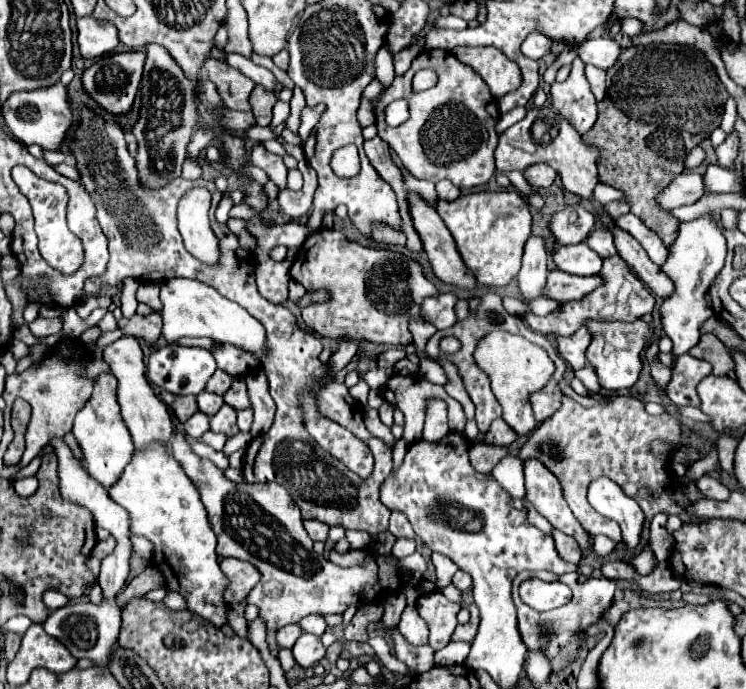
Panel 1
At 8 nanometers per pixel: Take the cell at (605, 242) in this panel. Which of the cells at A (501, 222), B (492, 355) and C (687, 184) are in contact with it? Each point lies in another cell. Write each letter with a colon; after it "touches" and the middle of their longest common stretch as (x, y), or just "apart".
A: apart
B: apart
C: apart

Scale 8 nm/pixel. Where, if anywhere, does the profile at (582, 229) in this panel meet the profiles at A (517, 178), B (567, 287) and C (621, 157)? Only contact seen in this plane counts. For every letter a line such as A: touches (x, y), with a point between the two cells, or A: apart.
A: apart
B: apart
C: apart

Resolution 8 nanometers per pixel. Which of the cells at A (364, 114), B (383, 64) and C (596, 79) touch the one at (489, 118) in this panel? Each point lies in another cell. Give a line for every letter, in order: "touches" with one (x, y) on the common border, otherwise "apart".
A: touches (376, 118)
B: touches (390, 84)
C: apart

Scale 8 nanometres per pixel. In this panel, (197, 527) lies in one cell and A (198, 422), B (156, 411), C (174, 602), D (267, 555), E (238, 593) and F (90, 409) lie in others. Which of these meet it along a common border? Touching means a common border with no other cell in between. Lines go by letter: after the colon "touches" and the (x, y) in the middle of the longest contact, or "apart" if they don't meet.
A: apart
B: touches (151, 443)
C: touches (181, 596)
D: touches (199, 497)
E: touches (227, 582)
F: touches (123, 469)

